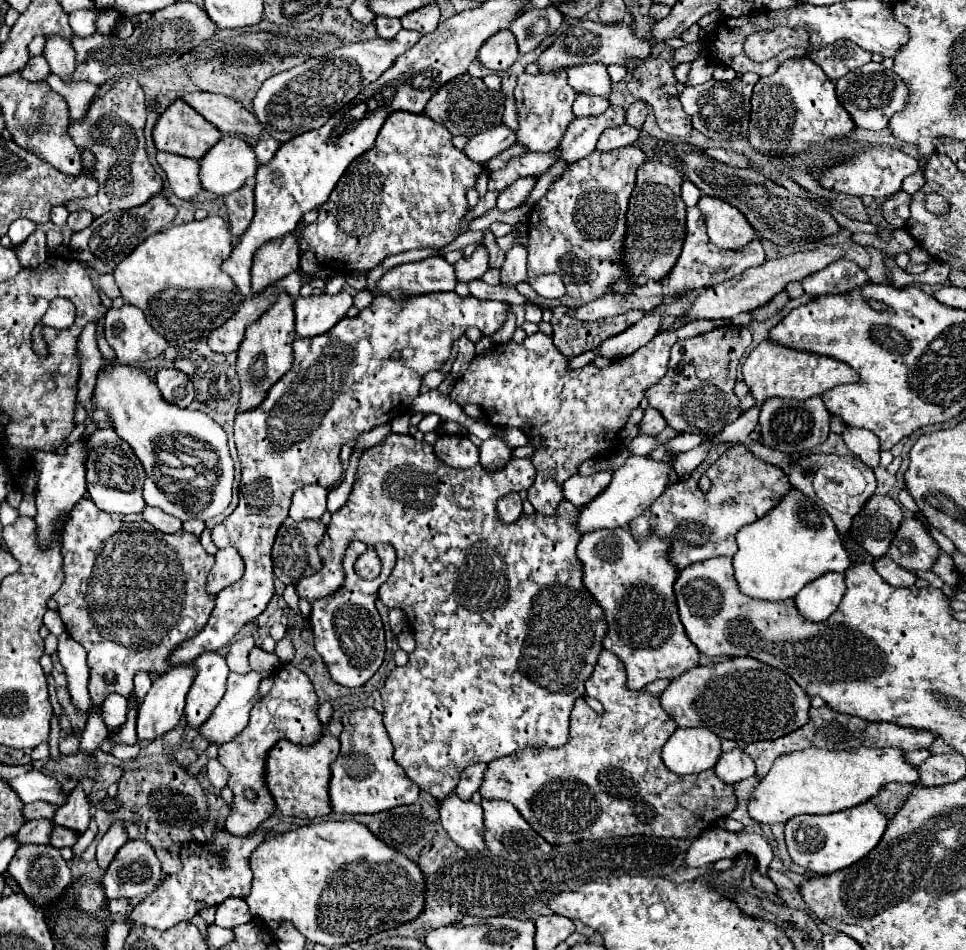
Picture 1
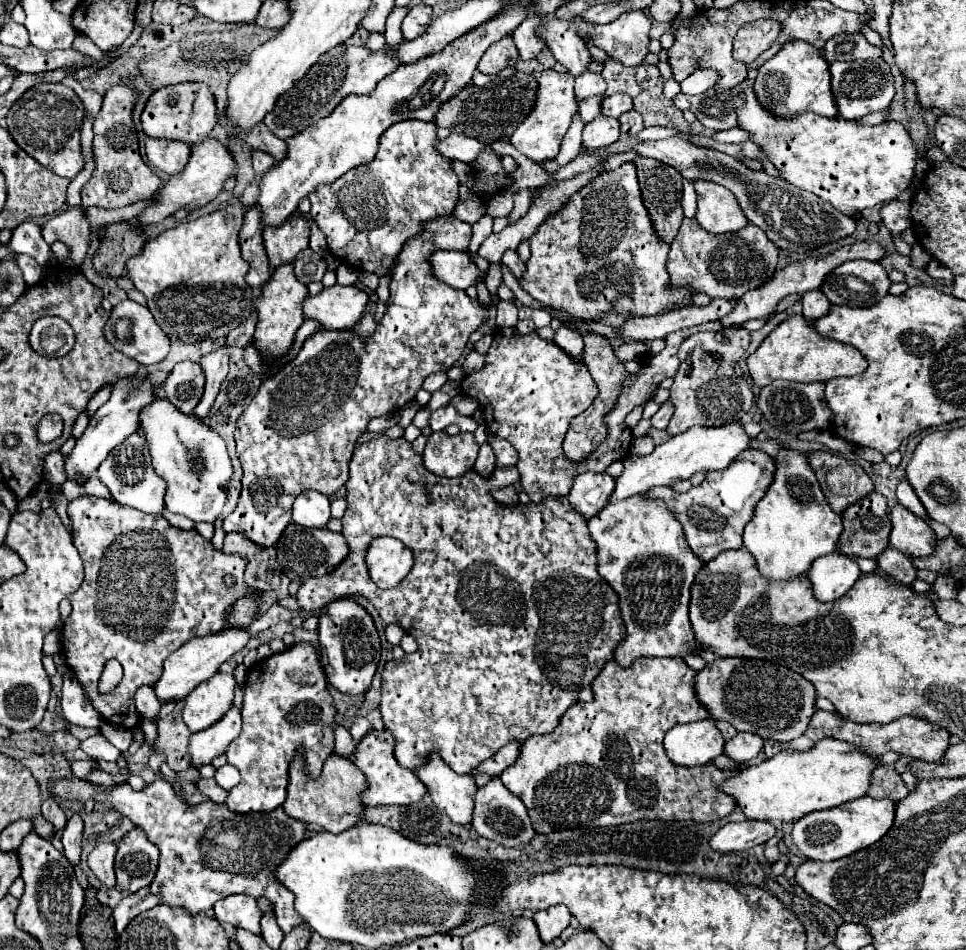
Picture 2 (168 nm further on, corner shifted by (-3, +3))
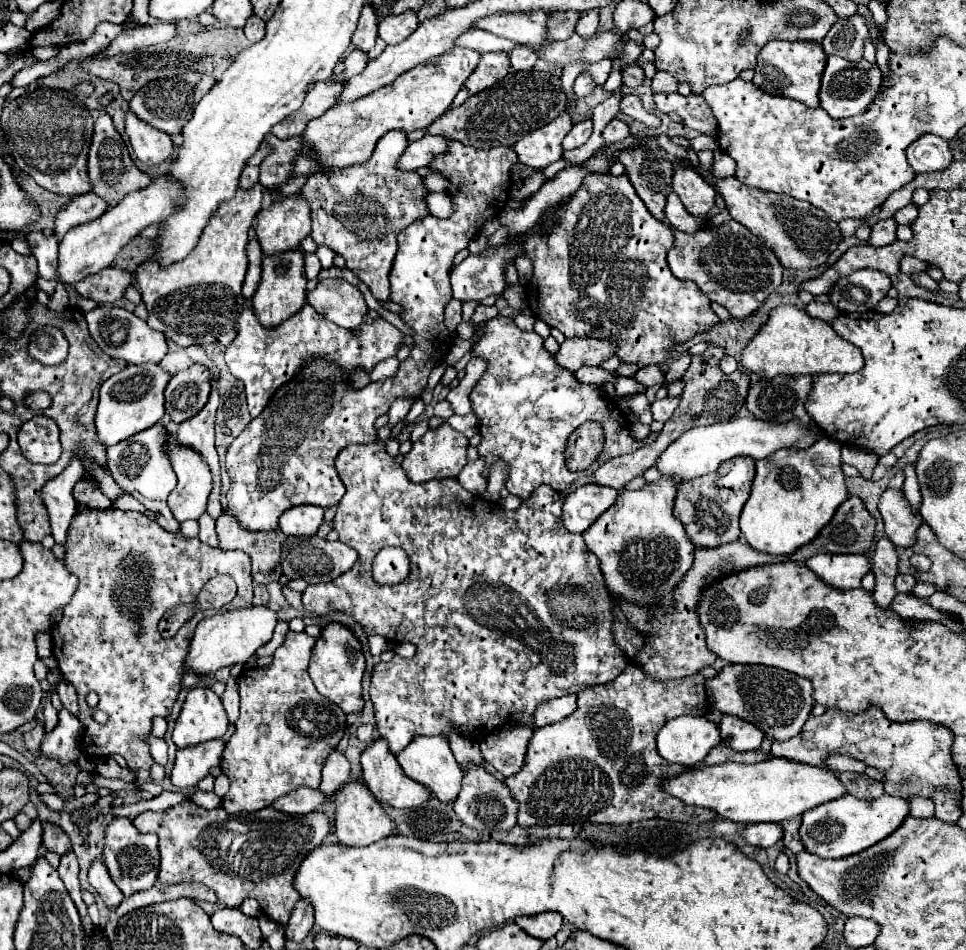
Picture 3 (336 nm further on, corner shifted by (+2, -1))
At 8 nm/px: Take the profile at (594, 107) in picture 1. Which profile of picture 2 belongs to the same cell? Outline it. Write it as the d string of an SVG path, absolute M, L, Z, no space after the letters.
M585 72L583 76L577 76L577 78L575 78L575 96L577 96L577 100L603 94L605 88L607 88L607 86L605 86L605 80L603 80L601 74Z

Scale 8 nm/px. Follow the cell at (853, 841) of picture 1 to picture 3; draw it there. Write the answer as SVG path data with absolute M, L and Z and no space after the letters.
M846 794L838 800L808 810L802 816L800 840L810 854L816 854L820 858L852 856L884 840L888 834L892 834L902 824L908 812L910 812L908 802L904 798L894 798L886 794L878 800L858 800Z

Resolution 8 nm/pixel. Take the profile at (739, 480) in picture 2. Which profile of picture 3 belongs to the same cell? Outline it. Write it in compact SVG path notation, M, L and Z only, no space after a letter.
M740 456L730 460L726 470L718 470L710 476L700 476L698 480L688 480L678 486L674 516L684 524L684 530L696 548L716 548L740 538L738 518L750 496L754 474L754 460Z

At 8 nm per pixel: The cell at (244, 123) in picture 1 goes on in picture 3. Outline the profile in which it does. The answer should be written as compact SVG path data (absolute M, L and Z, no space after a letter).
M268 134L264 142L272 152L260 164L260 184L266 190L282 188L280 192L288 198L298 196L300 186L306 182L306 178L292 178L292 164L296 160L296 154L302 152L302 138L298 136L290 140L278 140L274 134Z

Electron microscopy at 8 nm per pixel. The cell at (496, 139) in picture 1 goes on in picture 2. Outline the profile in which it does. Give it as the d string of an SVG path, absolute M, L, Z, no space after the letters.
M449 134L445 140L439 140L439 144L435 146L435 150L441 156L447 156L449 160L461 160L461 162L475 160L475 156L483 148L485 148L483 142L469 136L461 136L461 134Z

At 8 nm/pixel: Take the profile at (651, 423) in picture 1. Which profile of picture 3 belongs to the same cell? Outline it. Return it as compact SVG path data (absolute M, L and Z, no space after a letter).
M664 398L664 400L652 402L654 420L658 420L658 422L668 422L670 416L674 414L676 406L678 406L678 398Z

